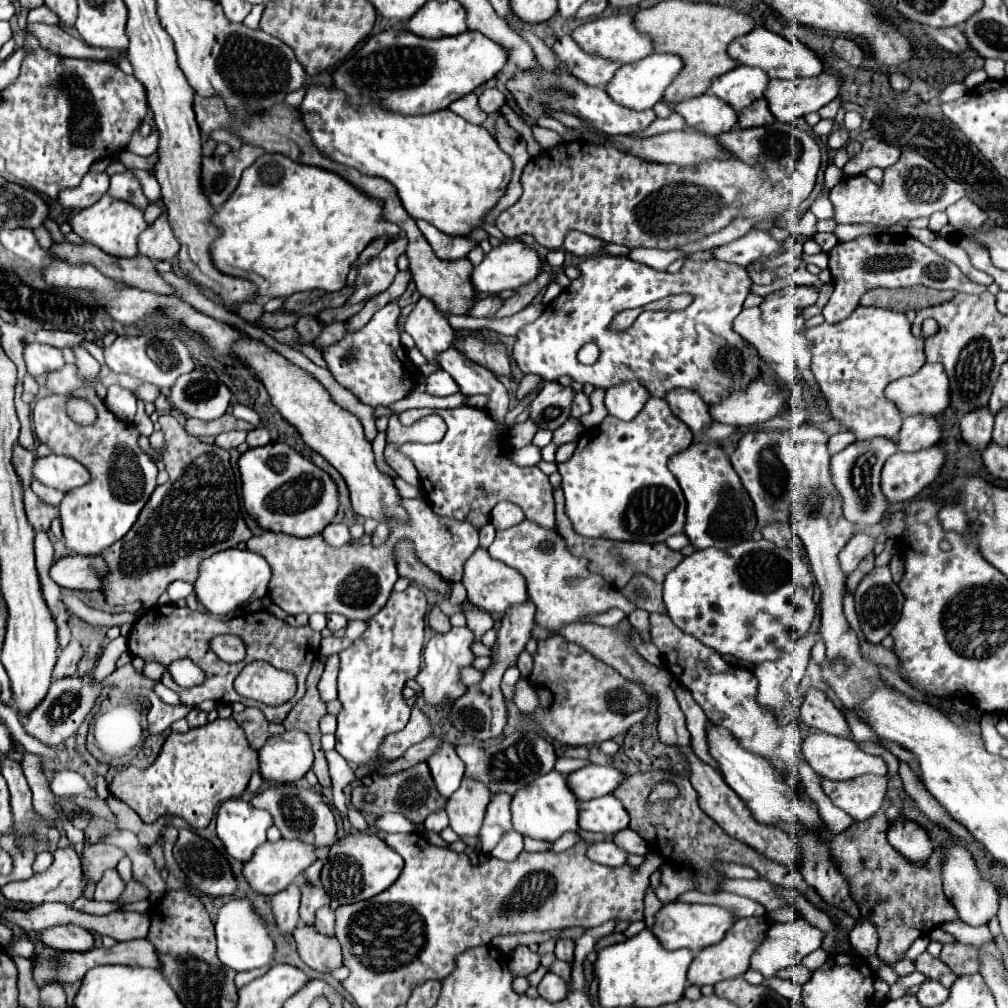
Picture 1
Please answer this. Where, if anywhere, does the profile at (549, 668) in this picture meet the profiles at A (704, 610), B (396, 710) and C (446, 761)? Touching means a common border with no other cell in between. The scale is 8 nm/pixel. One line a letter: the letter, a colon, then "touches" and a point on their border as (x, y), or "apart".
A: apart
B: apart
C: apart

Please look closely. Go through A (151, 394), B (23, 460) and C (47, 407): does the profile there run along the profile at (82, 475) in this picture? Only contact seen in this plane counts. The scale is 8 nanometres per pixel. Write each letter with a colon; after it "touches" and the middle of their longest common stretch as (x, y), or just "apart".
A: apart
B: touches (32, 468)
C: touches (80, 463)

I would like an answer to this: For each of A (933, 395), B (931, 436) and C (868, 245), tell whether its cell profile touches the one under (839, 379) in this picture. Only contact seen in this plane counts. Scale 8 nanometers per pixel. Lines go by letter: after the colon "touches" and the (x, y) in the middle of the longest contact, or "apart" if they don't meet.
A: touches (893, 381)
B: touches (900, 428)
C: touches (842, 319)

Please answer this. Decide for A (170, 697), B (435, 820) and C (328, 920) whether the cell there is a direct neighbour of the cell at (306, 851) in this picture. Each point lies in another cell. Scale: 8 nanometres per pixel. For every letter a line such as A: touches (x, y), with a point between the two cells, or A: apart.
A: apart
B: apart
C: apart

